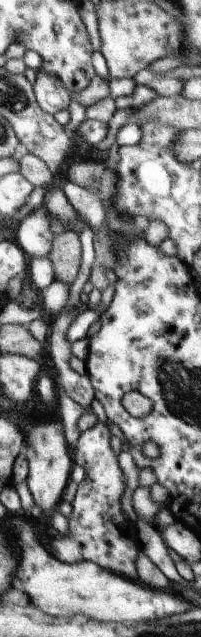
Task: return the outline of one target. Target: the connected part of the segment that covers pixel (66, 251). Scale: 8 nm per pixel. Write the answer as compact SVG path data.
M72 230L54 233L49 259L56 273L56 279L72 285L82 273L83 247L80 234Z

